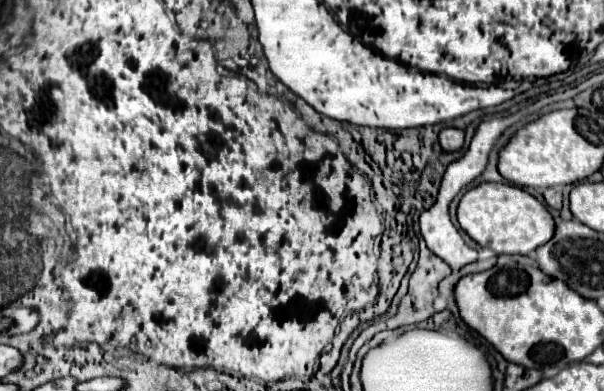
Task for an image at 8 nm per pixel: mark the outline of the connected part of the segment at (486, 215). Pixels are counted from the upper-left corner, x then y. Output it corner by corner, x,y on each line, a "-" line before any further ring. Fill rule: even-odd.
484,182
468,190
458,206
458,222
466,234
482,248
490,248
496,254
532,254
554,236
556,222
548,208
532,194
514,184

